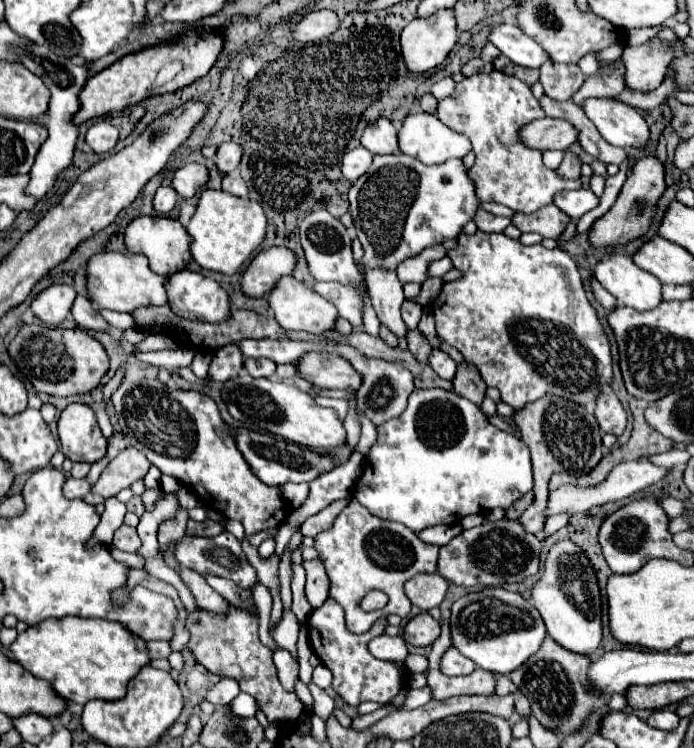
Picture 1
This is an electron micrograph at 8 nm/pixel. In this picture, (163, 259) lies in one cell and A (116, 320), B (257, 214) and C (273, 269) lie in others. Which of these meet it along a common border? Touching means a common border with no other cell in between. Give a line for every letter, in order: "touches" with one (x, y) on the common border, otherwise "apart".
A: apart
B: touches (191, 242)
C: apart

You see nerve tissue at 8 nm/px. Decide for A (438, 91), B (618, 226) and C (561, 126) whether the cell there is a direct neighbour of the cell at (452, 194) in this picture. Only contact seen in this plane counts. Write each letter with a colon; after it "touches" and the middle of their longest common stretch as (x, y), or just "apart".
A: apart
B: apart
C: apart

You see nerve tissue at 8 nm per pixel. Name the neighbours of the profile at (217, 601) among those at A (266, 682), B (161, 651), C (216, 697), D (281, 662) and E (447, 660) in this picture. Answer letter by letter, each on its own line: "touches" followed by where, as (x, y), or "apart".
A: touches (214, 613)
B: apart
C: apart
D: apart
E: apart

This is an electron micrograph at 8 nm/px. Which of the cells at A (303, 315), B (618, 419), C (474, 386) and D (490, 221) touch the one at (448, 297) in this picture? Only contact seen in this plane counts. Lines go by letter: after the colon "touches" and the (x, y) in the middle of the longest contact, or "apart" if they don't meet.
A: apart
B: touches (597, 396)
C: touches (478, 370)
D: touches (490, 232)

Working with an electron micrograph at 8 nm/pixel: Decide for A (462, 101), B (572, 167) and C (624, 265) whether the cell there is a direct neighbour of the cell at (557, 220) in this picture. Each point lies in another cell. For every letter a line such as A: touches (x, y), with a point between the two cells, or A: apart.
A: touches (533, 212)
B: apart
C: apart

